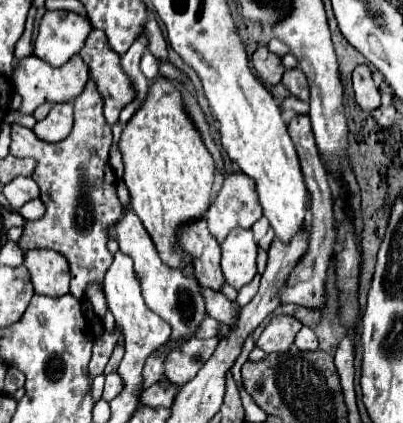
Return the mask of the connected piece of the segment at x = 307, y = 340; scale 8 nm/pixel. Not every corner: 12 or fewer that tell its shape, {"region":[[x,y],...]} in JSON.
{"region":[[302,327],[296,335],[300,351],[316,351],[318,337],[312,329]]}

